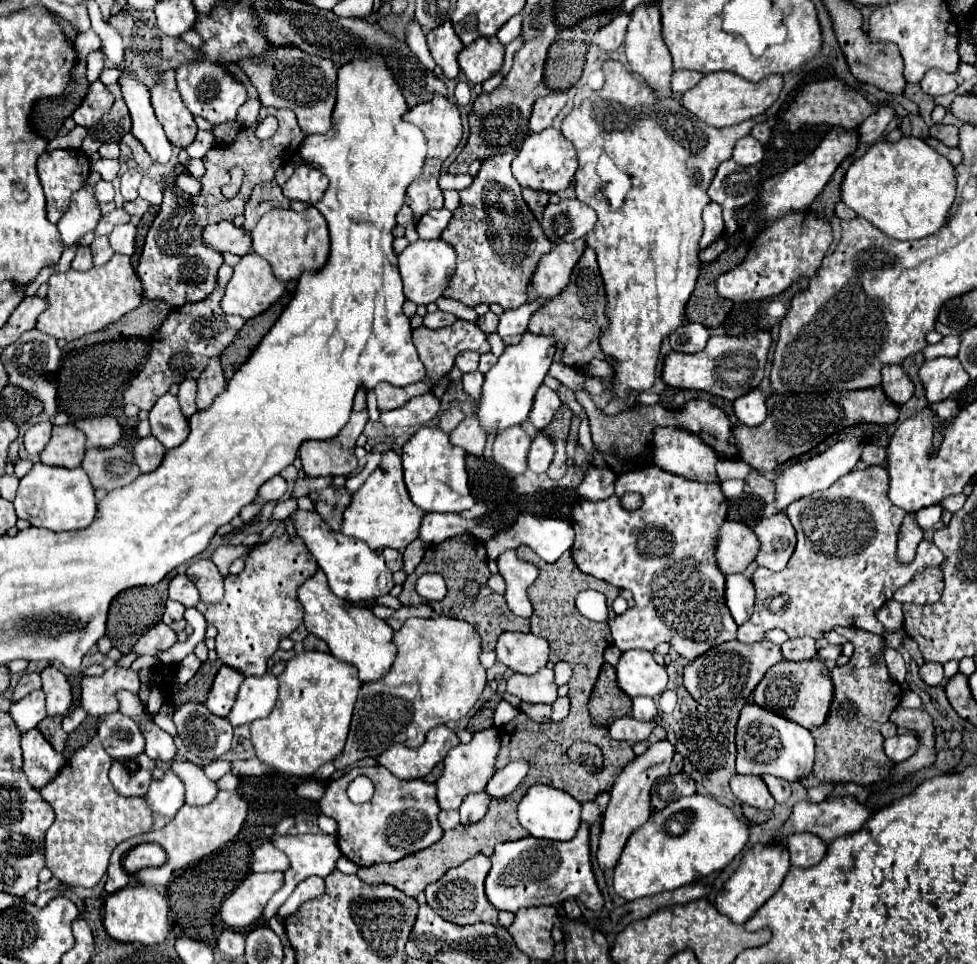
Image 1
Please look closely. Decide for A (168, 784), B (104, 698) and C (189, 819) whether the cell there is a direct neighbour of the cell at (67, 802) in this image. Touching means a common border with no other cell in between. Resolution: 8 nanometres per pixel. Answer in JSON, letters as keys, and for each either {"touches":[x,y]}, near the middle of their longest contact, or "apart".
{"A":{"touches":[149,806]},"B":"apart","C":{"touches":[119,843]}}

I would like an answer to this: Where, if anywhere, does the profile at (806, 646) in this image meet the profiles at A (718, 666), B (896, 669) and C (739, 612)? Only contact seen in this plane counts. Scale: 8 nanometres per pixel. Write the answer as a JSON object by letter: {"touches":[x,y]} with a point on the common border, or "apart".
{"A":{"touches":[781,651]},"B":"apart","C":"apart"}

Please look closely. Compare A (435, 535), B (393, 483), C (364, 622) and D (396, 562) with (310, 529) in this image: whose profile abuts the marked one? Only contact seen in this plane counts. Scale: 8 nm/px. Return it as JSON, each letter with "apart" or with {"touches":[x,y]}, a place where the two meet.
{"A":"apart","B":{"touches":[359,539]},"C":{"touches":[330,587]},"D":{"touches":[384,561]}}

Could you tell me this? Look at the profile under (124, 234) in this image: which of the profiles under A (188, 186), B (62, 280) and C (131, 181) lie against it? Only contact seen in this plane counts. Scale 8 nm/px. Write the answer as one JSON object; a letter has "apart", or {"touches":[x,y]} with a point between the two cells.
{"A":"apart","B":{"touches":[122,254]},"C":"apart"}

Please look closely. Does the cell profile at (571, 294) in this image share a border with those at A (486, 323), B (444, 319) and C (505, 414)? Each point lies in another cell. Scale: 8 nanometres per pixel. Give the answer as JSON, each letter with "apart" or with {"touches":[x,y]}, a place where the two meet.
{"A":"apart","B":"apart","C":{"touches":[543,333]}}

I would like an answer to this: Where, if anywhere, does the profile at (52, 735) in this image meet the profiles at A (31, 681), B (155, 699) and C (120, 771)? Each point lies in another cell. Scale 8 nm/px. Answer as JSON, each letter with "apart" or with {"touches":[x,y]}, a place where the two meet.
{"A":"apart","B":"apart","C":"apart"}

